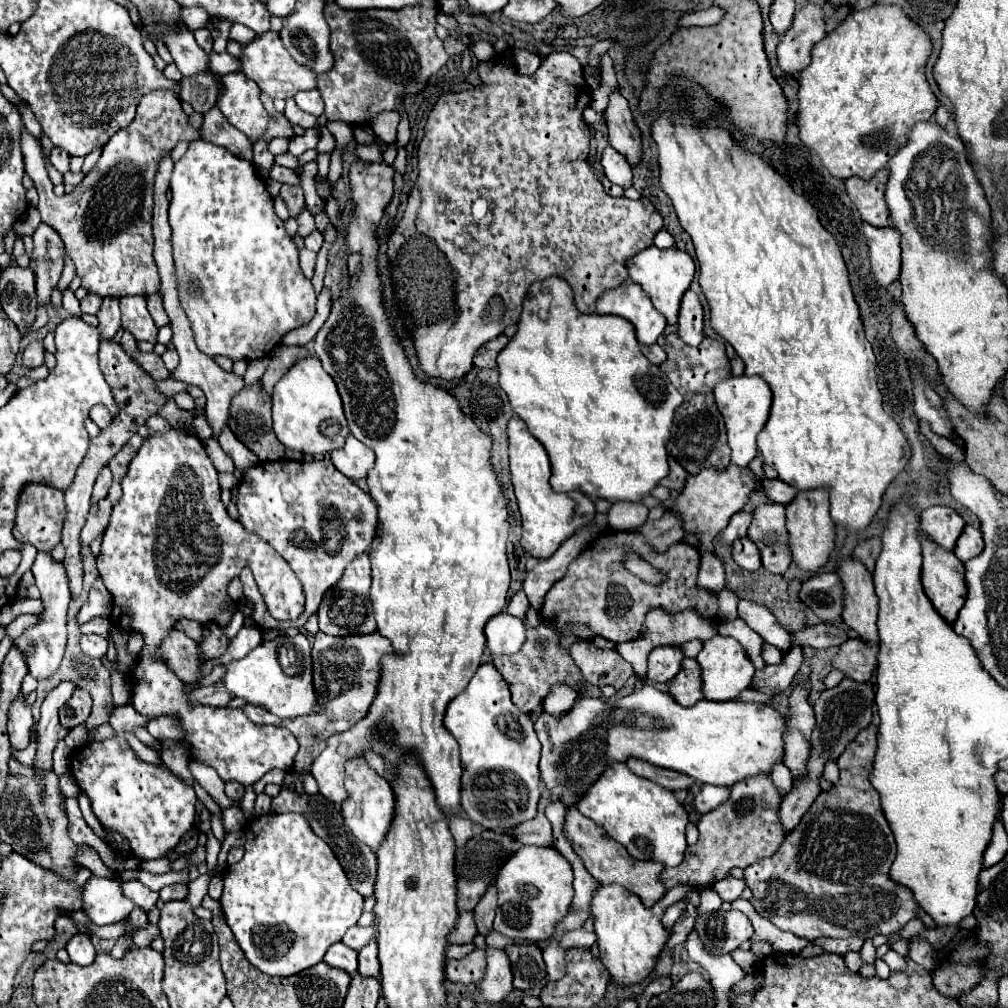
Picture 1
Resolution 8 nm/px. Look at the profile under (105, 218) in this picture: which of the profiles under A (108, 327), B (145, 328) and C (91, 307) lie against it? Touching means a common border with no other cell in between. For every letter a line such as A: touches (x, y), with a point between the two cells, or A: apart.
A: touches (112, 296)
B: touches (133, 294)
C: touches (95, 294)

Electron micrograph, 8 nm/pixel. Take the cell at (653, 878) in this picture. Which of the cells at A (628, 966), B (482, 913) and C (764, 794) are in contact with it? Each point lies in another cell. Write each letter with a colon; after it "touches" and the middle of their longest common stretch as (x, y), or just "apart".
A: touches (632, 892)
B: apart
C: touches (662, 879)

